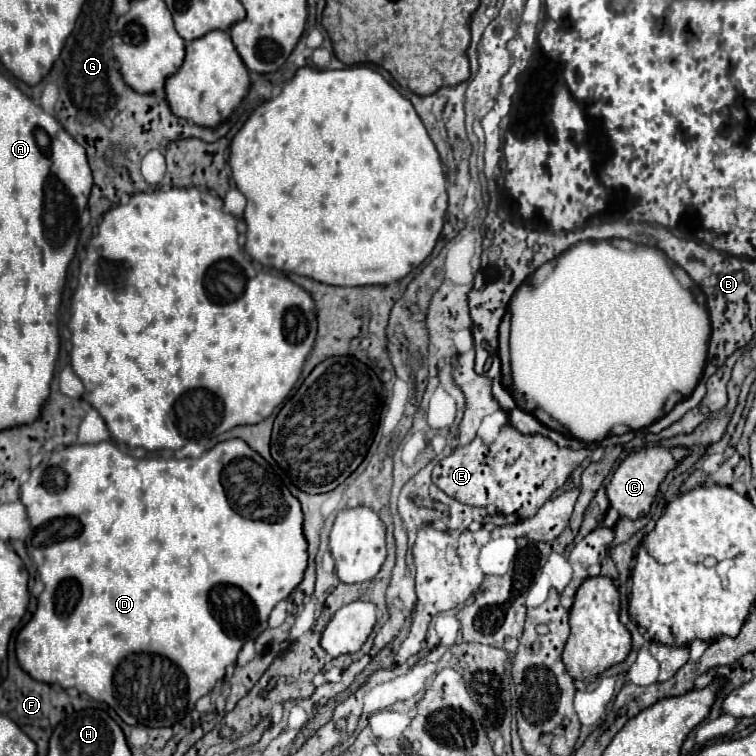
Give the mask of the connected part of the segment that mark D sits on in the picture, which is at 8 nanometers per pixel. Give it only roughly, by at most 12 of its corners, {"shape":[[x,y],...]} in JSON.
{"shape":[[243,439],[21,485],[35,681],[191,713],[303,581]]}

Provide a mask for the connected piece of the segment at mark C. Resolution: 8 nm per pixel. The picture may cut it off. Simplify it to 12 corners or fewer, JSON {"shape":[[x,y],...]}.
{"shape":[[665,447],[629,453],[607,487],[621,517],[643,517],[675,467]]}

